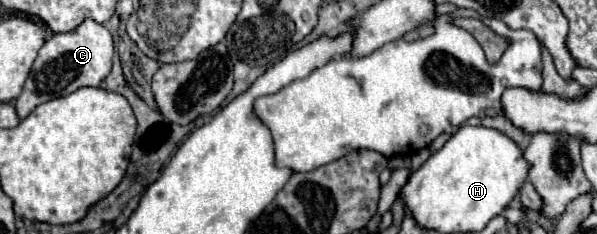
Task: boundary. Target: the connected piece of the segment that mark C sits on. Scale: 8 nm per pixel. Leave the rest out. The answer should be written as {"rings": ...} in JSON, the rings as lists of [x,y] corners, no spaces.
{"rings":[[[86,19],[74,31],[52,35],[42,45],[32,65],[30,77],[20,97],[16,99],[16,111],[20,119],[28,117],[38,105],[70,95],[80,87],[98,87],[112,69],[112,55],[114,55],[114,45],[112,45],[110,31],[92,19]]]}

